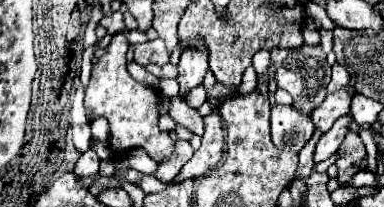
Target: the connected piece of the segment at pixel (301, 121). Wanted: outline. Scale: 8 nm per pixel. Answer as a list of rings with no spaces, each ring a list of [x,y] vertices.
[[[277,103],[271,107],[271,139],[277,149],[299,153],[311,139],[313,129],[311,117],[303,115],[295,107]]]

